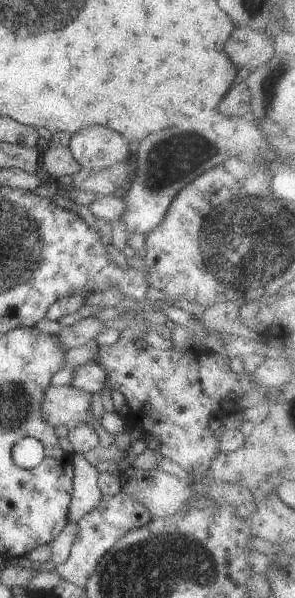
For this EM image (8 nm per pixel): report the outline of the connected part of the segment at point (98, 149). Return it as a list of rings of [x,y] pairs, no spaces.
[[[90,126],[70,136],[68,148],[80,167],[98,170],[125,161],[129,156],[129,143],[114,130]]]

